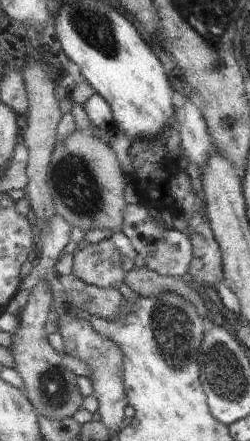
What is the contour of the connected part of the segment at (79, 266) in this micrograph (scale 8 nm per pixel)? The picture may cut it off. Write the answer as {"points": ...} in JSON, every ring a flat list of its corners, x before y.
{"points":[[111,239,103,240,97,244,86,244,82,241,73,252,73,257,72,274,82,281,102,289,116,288,118,290,121,285,126,284,127,271,123,268,126,261]]}

